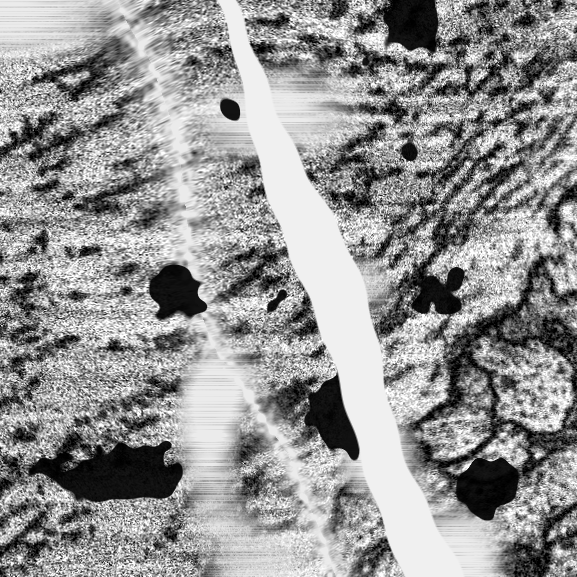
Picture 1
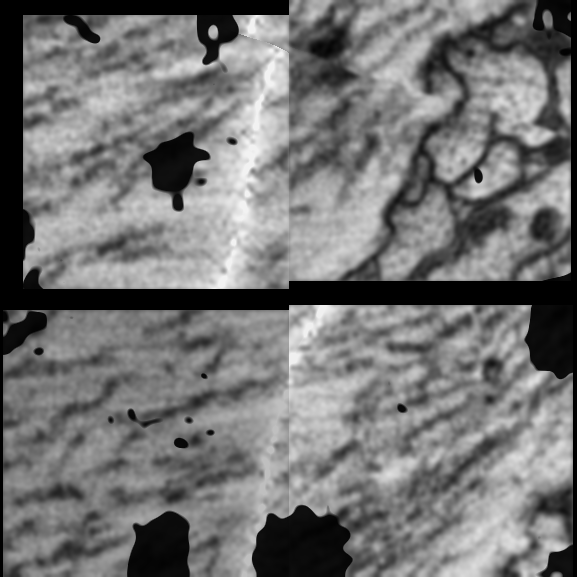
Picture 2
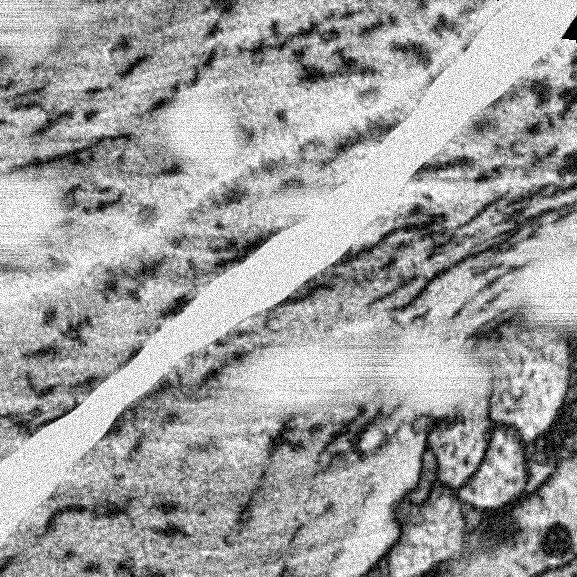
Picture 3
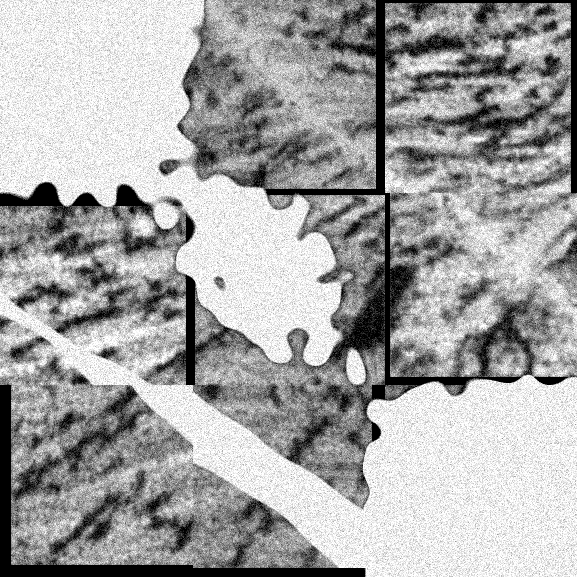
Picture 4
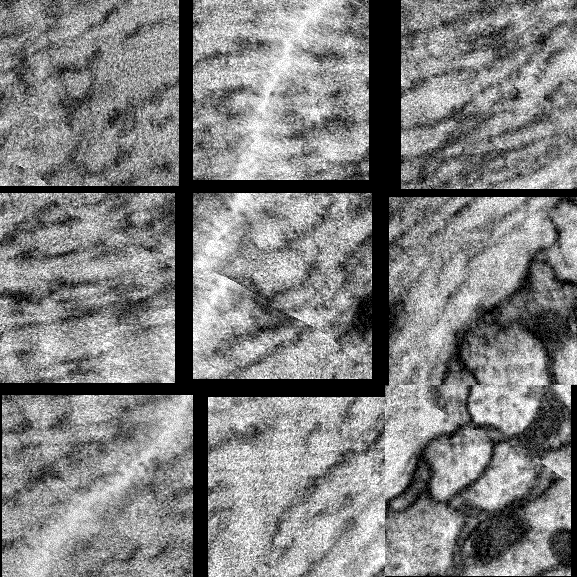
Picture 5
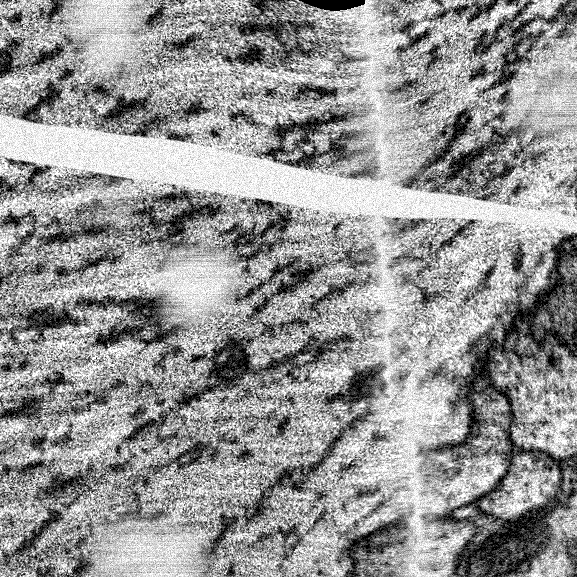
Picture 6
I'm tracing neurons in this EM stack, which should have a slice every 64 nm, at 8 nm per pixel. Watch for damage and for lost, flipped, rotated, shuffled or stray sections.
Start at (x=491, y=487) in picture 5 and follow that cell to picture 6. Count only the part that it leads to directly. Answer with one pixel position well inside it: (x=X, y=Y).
(x=535, y=477)

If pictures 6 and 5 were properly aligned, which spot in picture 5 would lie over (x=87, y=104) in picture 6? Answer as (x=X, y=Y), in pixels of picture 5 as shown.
(x=62, y=84)

